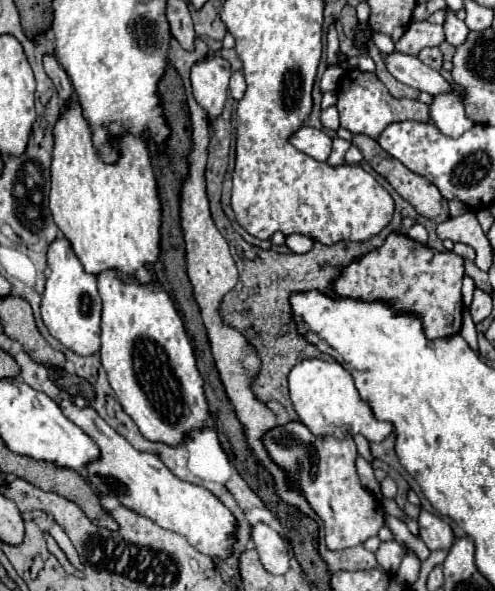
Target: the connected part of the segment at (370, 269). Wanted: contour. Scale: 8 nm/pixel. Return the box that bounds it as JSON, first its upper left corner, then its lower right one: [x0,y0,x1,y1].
[333,231,465,339]

